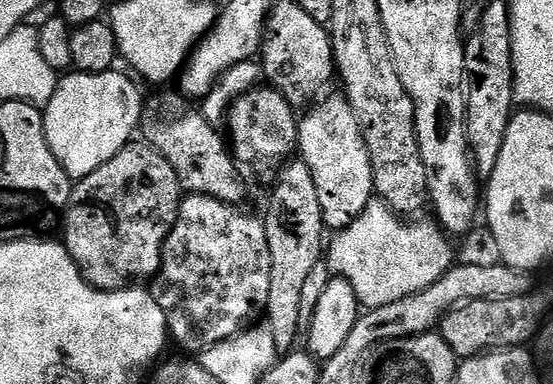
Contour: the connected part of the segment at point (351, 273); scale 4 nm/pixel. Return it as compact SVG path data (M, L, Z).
M372 199L364 207L363 211L356 216L355 220L352 221L349 226L345 228L340 228L334 235L336 235L332 240L328 240L325 249L325 262L330 271L330 274L335 277L342 277L346 279L348 285L353 289L356 300L364 308L370 309L372 307L380 307L381 305L393 305L393 301L401 301L401 297L409 297L413 293L417 293L421 289L425 289L429 285L433 285L433 281L437 281L437 277L444 275L451 266L453 266L453 258L451 259L451 247L447 242L449 242L448 236L441 230L438 222L430 221L431 223L411 223L415 221L404 221L402 218L396 217L391 208L387 206L383 200Z

